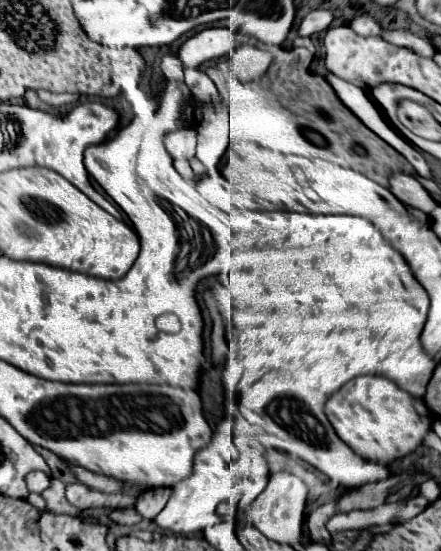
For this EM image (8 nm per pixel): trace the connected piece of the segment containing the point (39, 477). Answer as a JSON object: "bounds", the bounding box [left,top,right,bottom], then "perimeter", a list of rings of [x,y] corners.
{"bounds":[26,471,52,493],"perimeter":[[[32,471],[28,477],[26,477],[26,483],[28,483],[28,489],[32,493],[42,493],[46,489],[50,489],[52,485],[52,477],[44,471]]]}

